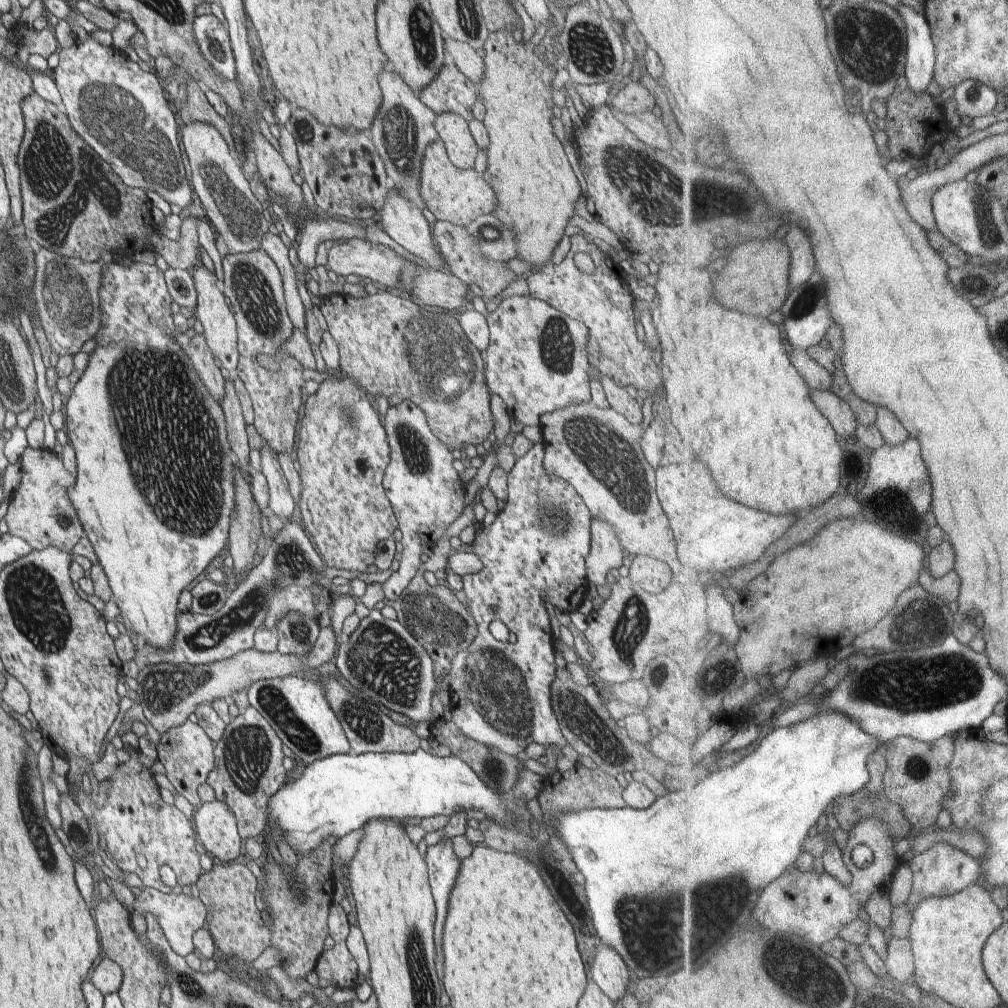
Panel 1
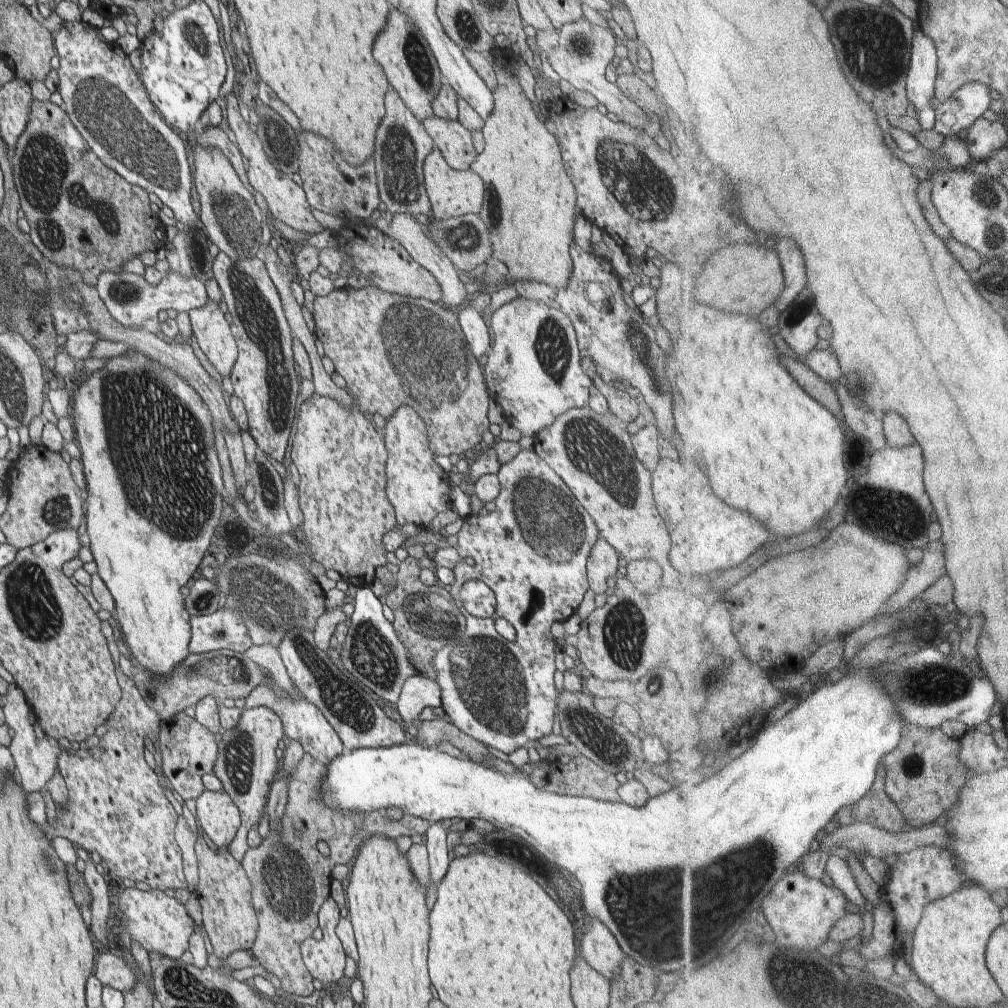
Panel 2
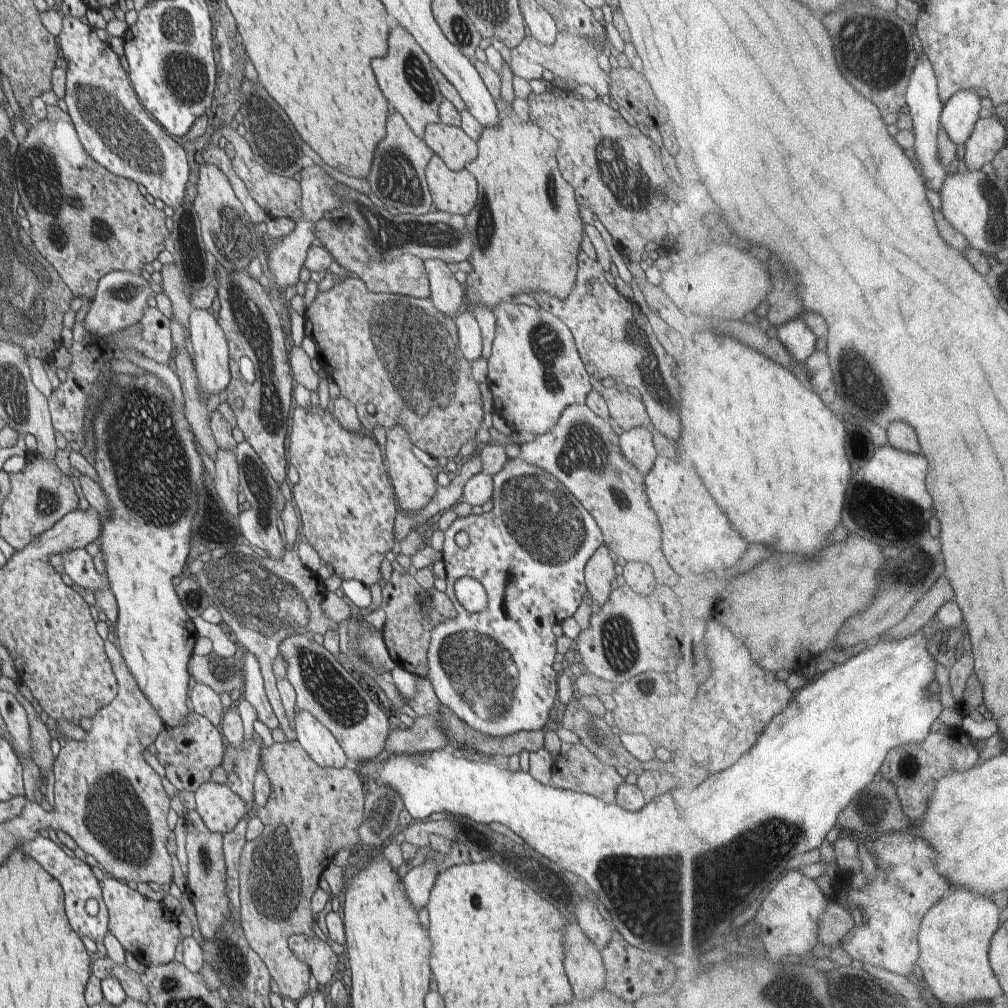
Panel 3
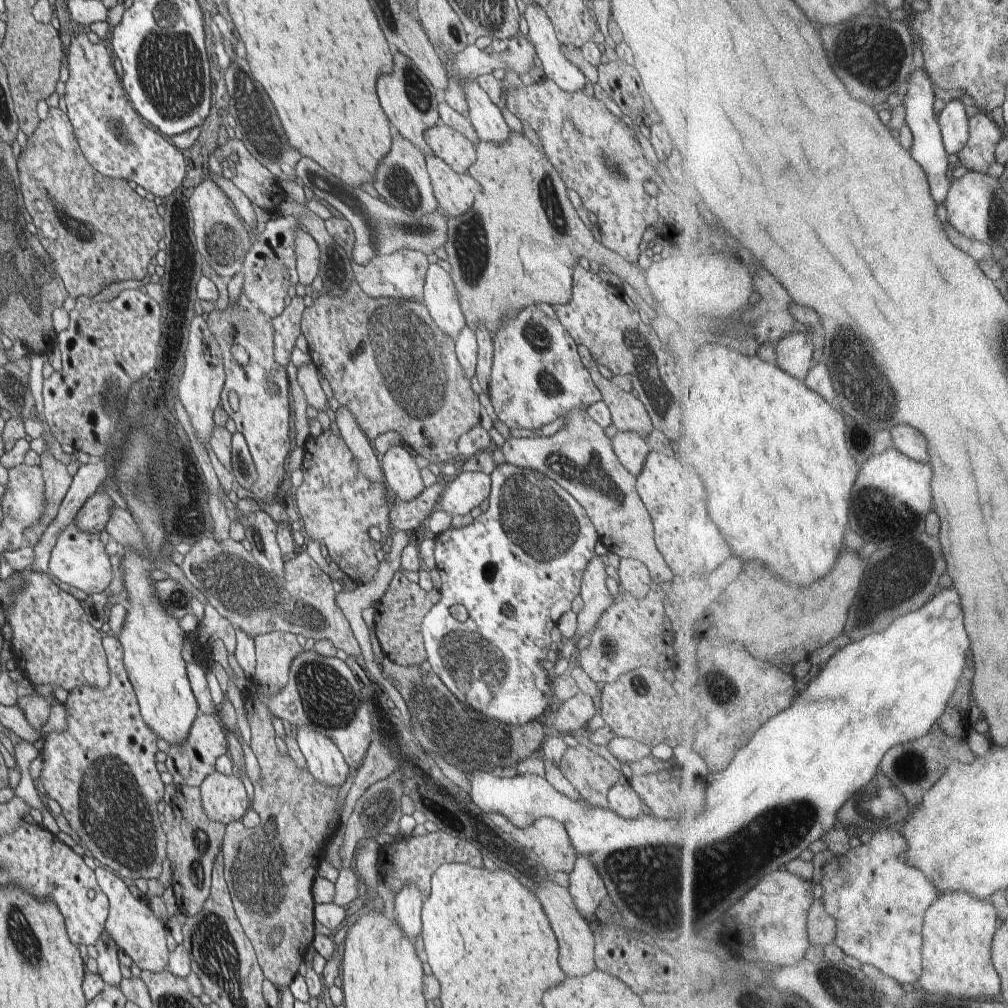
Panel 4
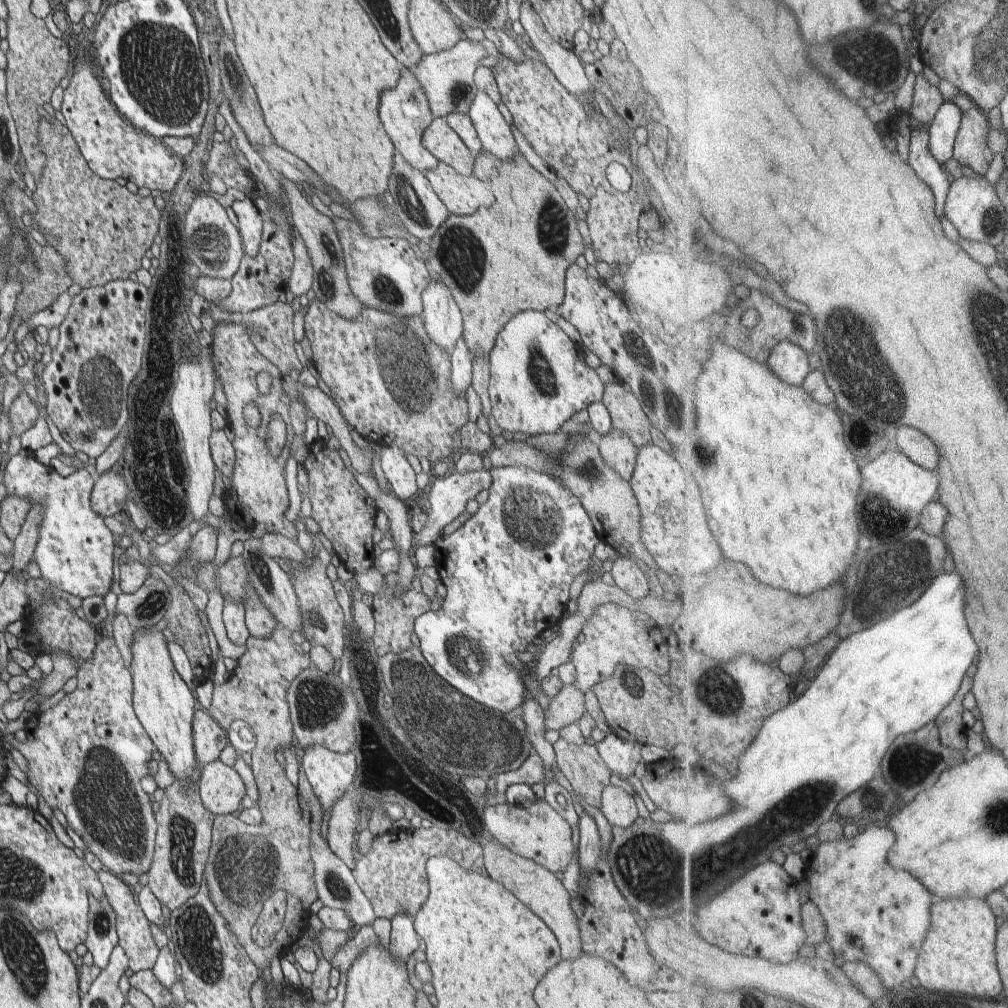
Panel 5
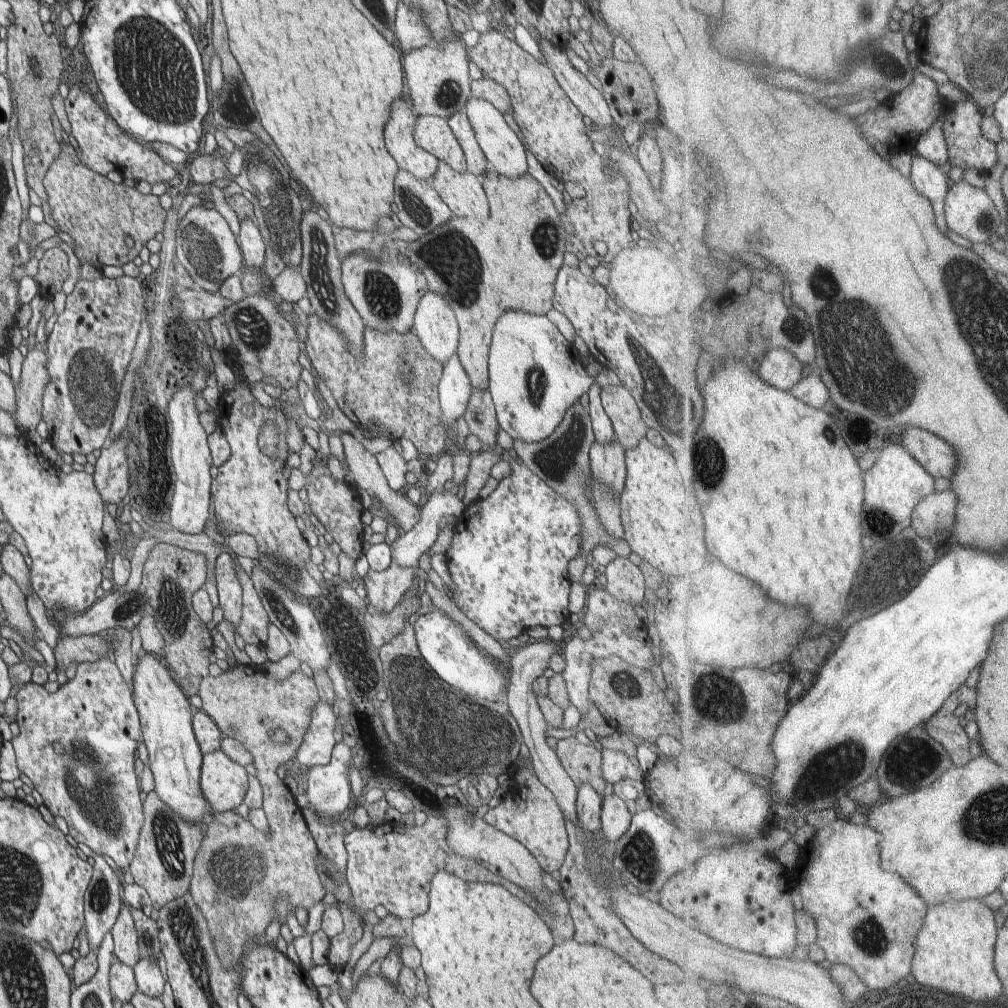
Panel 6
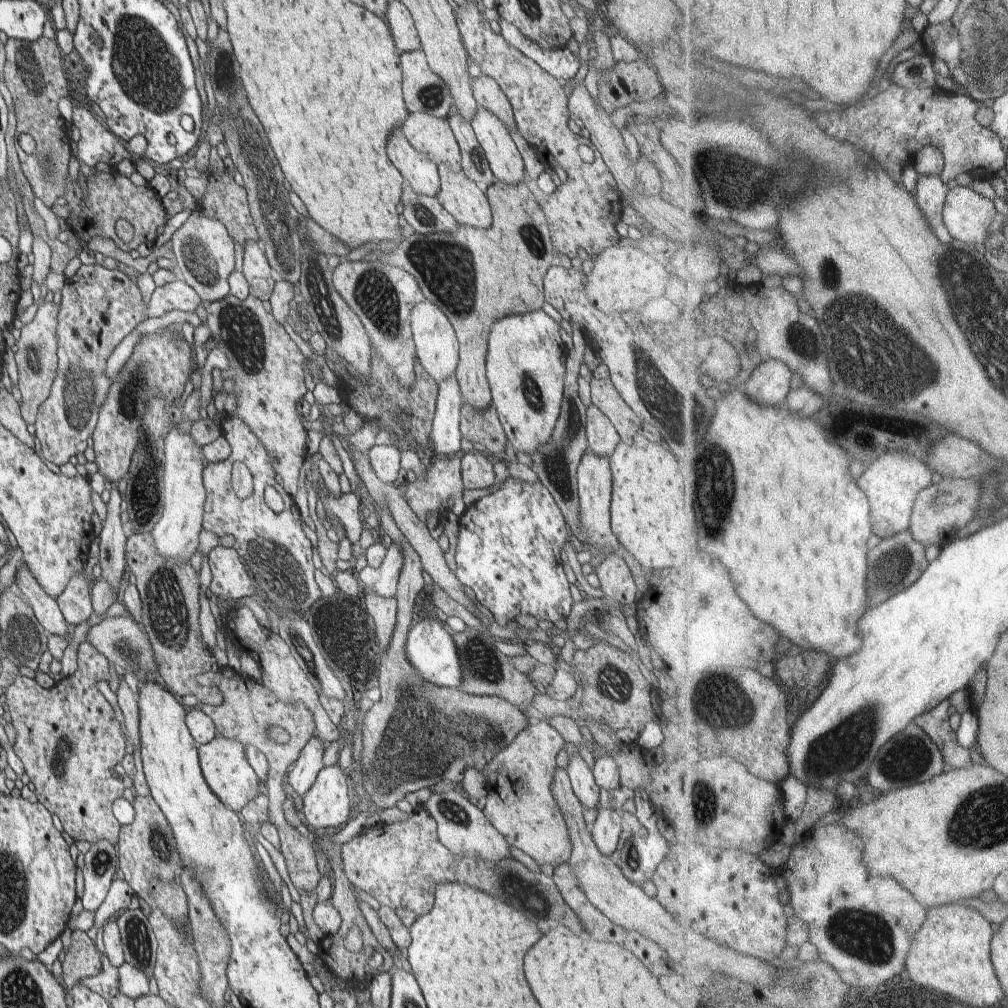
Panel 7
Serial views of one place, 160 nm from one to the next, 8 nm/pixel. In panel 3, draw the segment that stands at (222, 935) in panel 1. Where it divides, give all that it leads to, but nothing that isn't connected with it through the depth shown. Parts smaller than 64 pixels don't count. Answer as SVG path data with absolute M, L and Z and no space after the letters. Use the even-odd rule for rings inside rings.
M180 810L185 816L187 826L186 850L188 857L188 884L185 892L195 906L197 920L199 922L198 926L203 938L213 941L219 929L223 926L223 920L226 919L231 912L231 904L229 896L227 895L227 866L225 865L225 856L223 853L223 835L210 832L208 827L204 824L204 821L200 818L197 810L189 811L189 816L186 810Z

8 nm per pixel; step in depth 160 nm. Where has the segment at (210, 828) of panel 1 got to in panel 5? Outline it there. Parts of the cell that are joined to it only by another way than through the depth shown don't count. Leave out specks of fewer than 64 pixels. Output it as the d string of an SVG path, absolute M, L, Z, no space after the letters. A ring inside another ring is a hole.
M222 761L211 762L202 768L197 785L203 805L213 815L234 815L242 808L240 802L246 794L246 787L236 770Z

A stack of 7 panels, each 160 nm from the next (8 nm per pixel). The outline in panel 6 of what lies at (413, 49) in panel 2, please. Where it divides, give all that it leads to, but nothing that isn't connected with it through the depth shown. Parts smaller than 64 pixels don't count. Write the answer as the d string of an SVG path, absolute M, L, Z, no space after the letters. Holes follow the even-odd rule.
M406 95L404 100L396 100L391 108L390 120L383 130L387 151L400 169L411 172L416 178L431 181L439 160L418 146L414 140L419 115L412 110Z

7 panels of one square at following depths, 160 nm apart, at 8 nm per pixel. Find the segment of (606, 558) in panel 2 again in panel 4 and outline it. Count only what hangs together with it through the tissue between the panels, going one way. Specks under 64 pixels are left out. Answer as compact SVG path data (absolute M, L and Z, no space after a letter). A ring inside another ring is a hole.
M594 555L586 565L585 571L583 572L583 579L581 582L581 591L580 595L582 597L582 600L584 601L584 607L582 608L582 611L576 615L576 634L569 639L569 641L564 645L564 647L561 649L560 652L553 657L560 657L560 658L566 658L566 660L569 660L571 657L571 654L575 650L575 641L573 640L576 635L581 635L581 637L586 634L586 632L592 630L592 628L595 628L596 622L598 622L598 619L600 616L602 616L602 613L612 604L612 594L608 591L608 588L606 587L606 578L608 577L607 571L606 571L606 561L604 560L604 557L601 555Z

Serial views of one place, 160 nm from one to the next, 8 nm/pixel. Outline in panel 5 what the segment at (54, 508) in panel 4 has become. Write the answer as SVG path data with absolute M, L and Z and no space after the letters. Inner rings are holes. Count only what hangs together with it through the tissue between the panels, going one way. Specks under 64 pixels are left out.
M36 505L31 507L20 532L13 542L13 568L12 572L17 575L20 571L26 570L30 560L34 558L35 548L39 539L39 526L43 520L45 510Z

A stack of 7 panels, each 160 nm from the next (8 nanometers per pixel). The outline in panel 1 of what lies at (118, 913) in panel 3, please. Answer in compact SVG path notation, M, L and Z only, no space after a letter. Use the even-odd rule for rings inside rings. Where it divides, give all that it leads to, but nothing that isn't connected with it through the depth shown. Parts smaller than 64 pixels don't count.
M143 887L141 894L135 898L135 910L138 910L145 918L150 913L157 916L158 923L163 928L163 933L176 954L185 957L196 949L193 945L194 933L205 926L207 917L207 908L200 897L188 896L184 893L176 894L169 890L160 892L152 887Z

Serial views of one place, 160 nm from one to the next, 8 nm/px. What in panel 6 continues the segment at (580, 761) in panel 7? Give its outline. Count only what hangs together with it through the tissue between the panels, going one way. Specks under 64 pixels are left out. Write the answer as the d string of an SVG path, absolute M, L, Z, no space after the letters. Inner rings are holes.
M589 784L579 786L577 789L576 814L579 826L588 833L601 830L601 804L600 796Z

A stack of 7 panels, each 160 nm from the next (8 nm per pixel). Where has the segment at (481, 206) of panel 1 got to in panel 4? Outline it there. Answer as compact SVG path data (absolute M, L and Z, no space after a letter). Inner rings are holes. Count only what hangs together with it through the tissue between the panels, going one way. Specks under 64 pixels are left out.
M436 155L425 157L434 196L447 216L460 216L468 212L476 196L482 195L480 184L468 172L458 174Z

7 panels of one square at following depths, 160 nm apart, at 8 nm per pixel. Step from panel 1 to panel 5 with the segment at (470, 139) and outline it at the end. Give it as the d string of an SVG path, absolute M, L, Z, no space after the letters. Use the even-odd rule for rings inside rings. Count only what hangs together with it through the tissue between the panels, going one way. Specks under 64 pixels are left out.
M434 117L423 132L422 144L439 160L461 175L473 174L475 157L466 143L452 130L446 117Z

